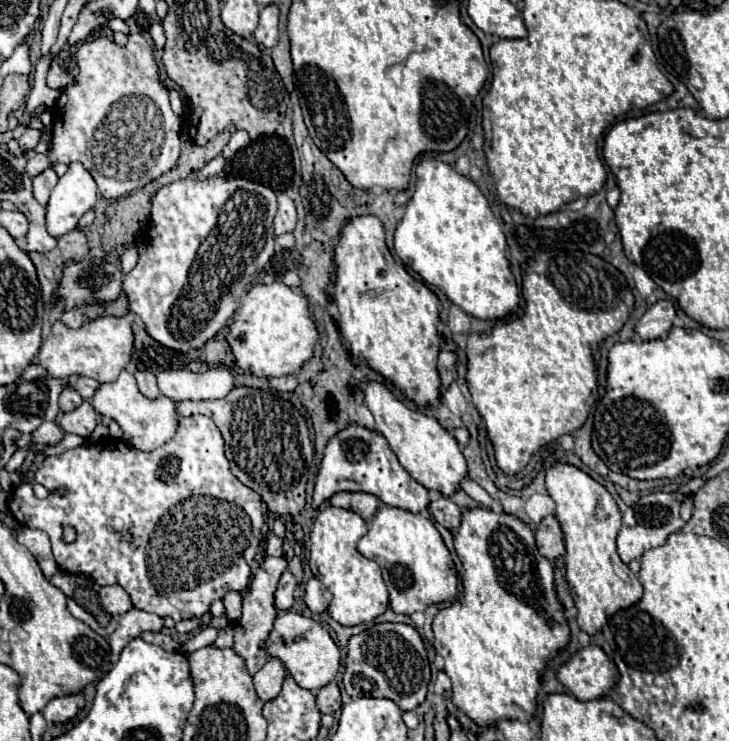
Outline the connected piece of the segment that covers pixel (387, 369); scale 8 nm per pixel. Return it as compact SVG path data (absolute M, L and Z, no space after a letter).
M372 215L348 221L348 225L342 229L342 237L334 253L334 263L338 267L338 277L334 283L334 299L340 313L338 325L344 341L350 345L350 351L364 359L372 371L398 387L408 401L416 403L418 407L436 407L440 403L442 387L436 369L436 359L440 353L440 335L436 331L440 321L438 297L420 279L414 279L402 265L394 261L384 241L384 227L380 219Z

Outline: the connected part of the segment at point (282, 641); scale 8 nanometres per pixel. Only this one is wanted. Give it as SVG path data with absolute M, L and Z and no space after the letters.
M284 611L278 615L274 629L266 639L266 651L270 657L278 657L284 663L286 671L296 679L296 683L310 691L328 685L340 669L340 651L332 641L328 629L318 621L294 611Z

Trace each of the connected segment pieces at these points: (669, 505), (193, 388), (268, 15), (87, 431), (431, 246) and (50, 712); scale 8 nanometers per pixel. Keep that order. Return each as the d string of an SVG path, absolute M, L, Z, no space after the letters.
M654 491L650 495L640 497L640 501L630 507L632 521L630 523L622 521L622 529L618 533L618 555L620 555L620 559L624 563L630 563L632 559L640 559L648 549L664 545L670 533L680 531L686 525L686 521L692 517L692 511L694 511L692 495L680 493L680 497L678 497L678 493Z
M224 365L210 367L204 373L192 373L186 369L164 371L158 377L158 385L162 395L178 403L186 399L222 399L236 387L234 375Z
M266 5L260 9L260 23L254 33L256 41L264 47L274 47L278 43L278 5Z
M84 401L80 407L76 407L70 413L62 413L62 417L60 417L60 427L66 433L74 433L84 439L92 435L96 423L98 423L98 415L96 415L94 407L90 405L90 401Z
M422 159L416 171L422 171L424 177L418 175L416 193L408 201L404 209L406 211L404 219L396 227L394 233L396 255L402 259L404 265L416 271L426 283L438 287L454 305L458 305L464 313L476 319L484 319L484 321L504 319L516 313L520 303L520 291L510 271L510 263L506 259L506 237L484 193L476 187L476 183L470 177L456 173L454 167L442 163L440 159Z
M78 693L78 695L66 695L66 697L56 697L52 699L42 715L48 723L54 723L54 725L62 725L70 719L74 719L78 715L78 711L84 707L84 697Z

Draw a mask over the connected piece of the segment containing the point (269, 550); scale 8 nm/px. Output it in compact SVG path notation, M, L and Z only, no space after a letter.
M274 533L268 535L268 543L266 543L266 555L272 555L272 557L280 557L282 555L282 539L276 537Z

